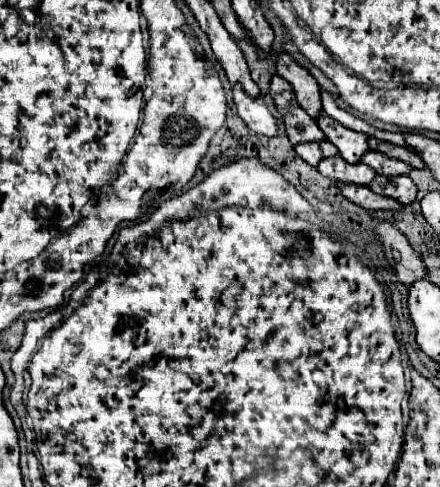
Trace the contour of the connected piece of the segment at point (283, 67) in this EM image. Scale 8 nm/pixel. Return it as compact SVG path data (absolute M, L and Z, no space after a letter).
M281 50L277 52L277 74L293 86L299 106L311 118L317 118L321 112L321 98L319 98L319 84L311 76L311 72L299 66L285 50Z

